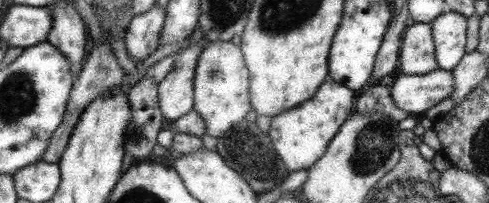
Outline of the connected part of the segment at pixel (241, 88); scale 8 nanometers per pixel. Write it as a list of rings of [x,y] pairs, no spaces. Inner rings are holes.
[[[207,41],[199,54],[194,74],[194,110],[202,115],[205,121],[206,133],[213,138],[223,137],[234,126],[245,120],[250,105],[250,70],[246,67],[246,59],[240,45],[233,41]]]

